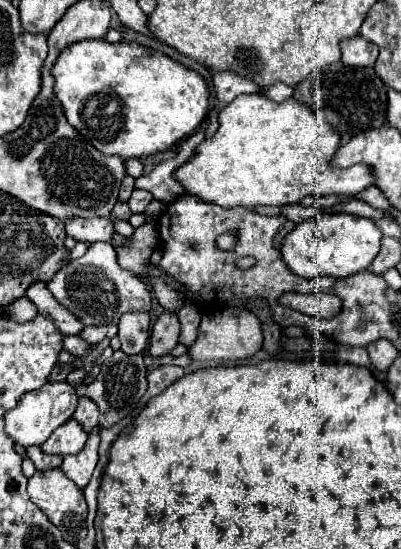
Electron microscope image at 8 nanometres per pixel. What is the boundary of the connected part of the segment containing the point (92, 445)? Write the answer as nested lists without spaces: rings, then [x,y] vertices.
[[[94,426],[94,430],[88,434],[88,440],[84,444],[84,448],[78,452],[78,454],[72,454],[72,456],[64,456],[64,462],[62,462],[62,470],[64,474],[74,480],[80,488],[84,488],[96,468],[96,462],[98,462],[98,442],[100,442],[100,436],[98,436],[98,426]]]

